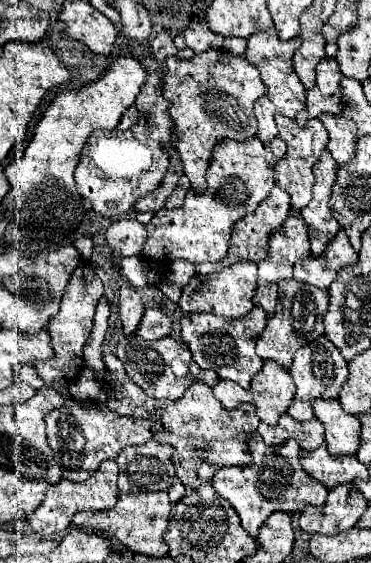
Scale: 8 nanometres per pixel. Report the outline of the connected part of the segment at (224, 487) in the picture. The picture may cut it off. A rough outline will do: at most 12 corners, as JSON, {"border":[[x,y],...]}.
{"border":[[249,442],[249,468],[213,488],[257,536],[271,512],[321,508],[327,490],[299,464],[299,444]]}

